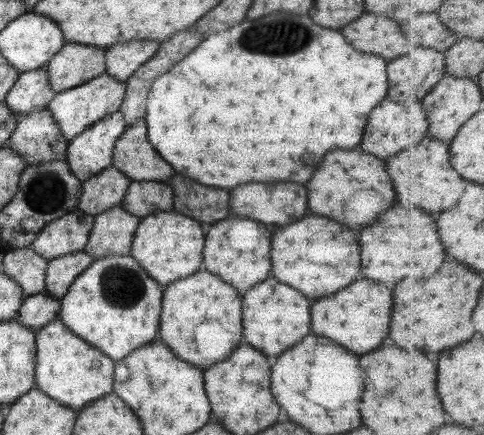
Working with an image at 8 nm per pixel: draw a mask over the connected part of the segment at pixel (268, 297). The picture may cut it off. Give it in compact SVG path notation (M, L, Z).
M271 275L244 292L241 314L242 343L261 351L265 356L273 356L273 359L309 334L309 302L301 292Z

